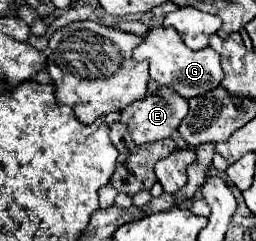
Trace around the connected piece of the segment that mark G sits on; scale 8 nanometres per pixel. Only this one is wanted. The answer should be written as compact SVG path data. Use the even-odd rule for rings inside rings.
M149 25L149 31L145 33L143 41L133 49L133 59L149 61L151 79L163 87L171 87L175 93L179 93L185 99L197 97L201 93L207 93L209 89L219 87L223 77L219 55L211 47L205 47L201 51L191 51L189 47L183 45L179 33L173 27Z

